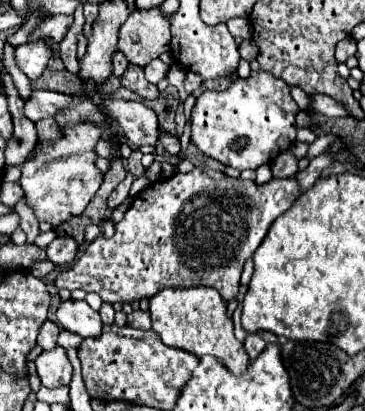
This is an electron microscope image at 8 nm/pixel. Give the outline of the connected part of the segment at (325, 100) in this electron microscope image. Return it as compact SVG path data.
M310 95L310 107L322 115L328 117L342 117L346 115L344 107L340 107L340 103L336 103L332 97L328 95Z

